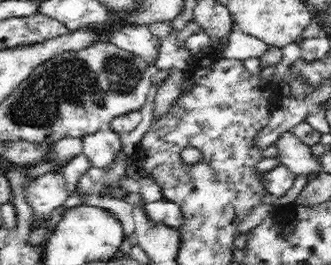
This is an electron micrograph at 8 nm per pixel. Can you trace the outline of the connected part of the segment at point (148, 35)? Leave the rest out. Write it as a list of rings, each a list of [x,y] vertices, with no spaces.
[[[118,26],[117,30],[109,36],[108,42],[131,52],[147,65],[155,65],[159,57],[159,46],[161,46],[159,40],[149,31],[149,27]]]

